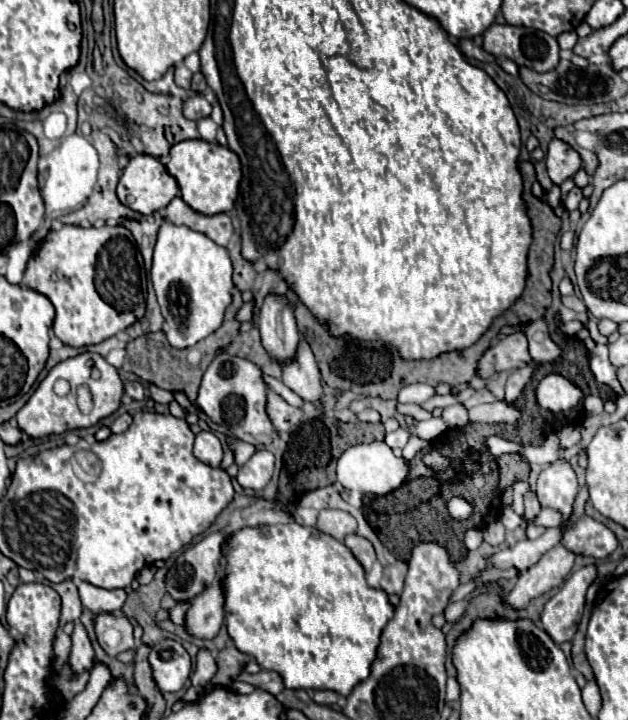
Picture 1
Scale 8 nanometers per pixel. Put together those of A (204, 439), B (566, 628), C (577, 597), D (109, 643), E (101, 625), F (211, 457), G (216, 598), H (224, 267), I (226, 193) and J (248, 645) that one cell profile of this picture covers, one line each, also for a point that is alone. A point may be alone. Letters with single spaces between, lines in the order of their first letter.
A F
B C
D E
G
H
I
J

